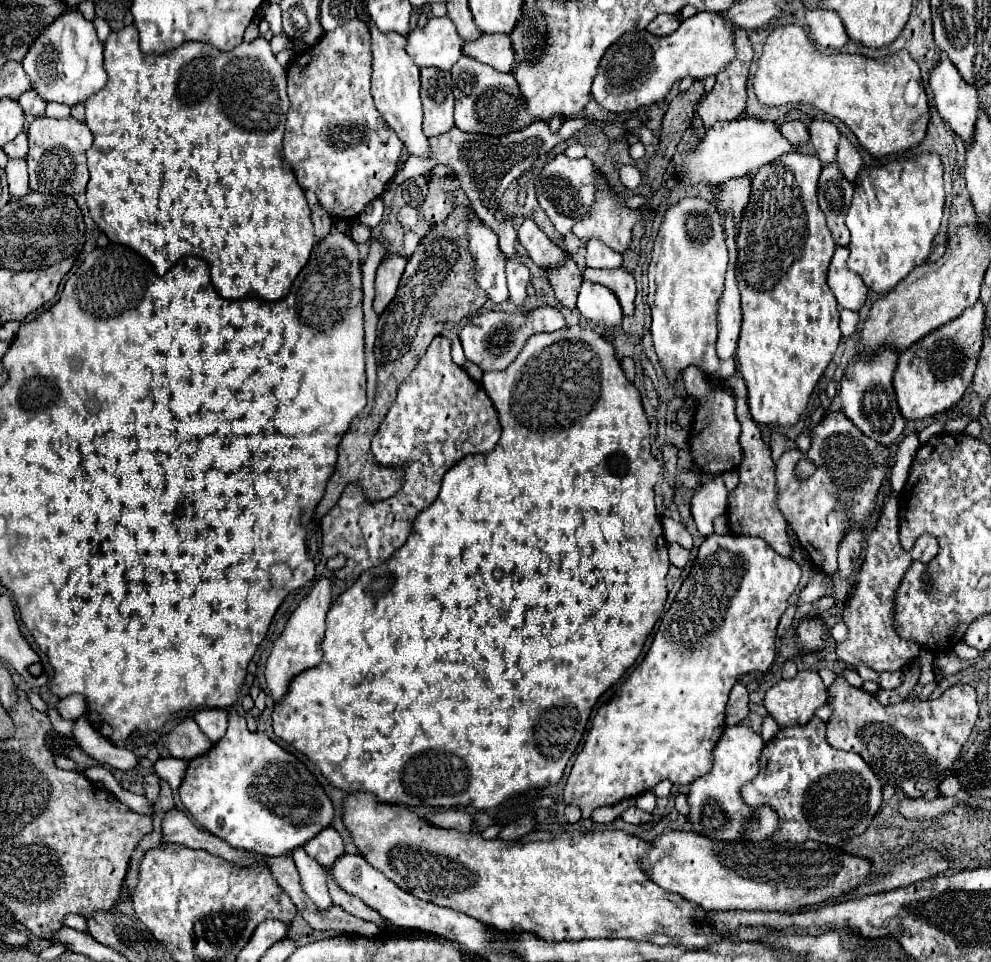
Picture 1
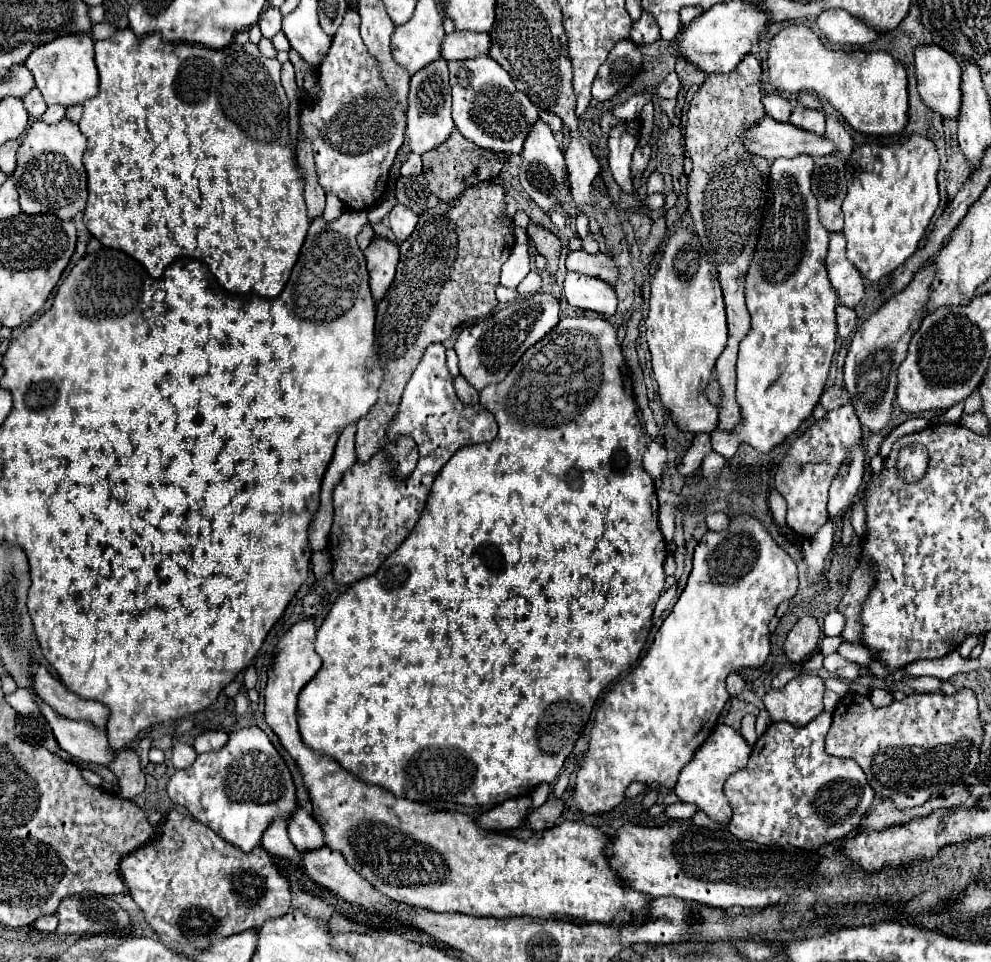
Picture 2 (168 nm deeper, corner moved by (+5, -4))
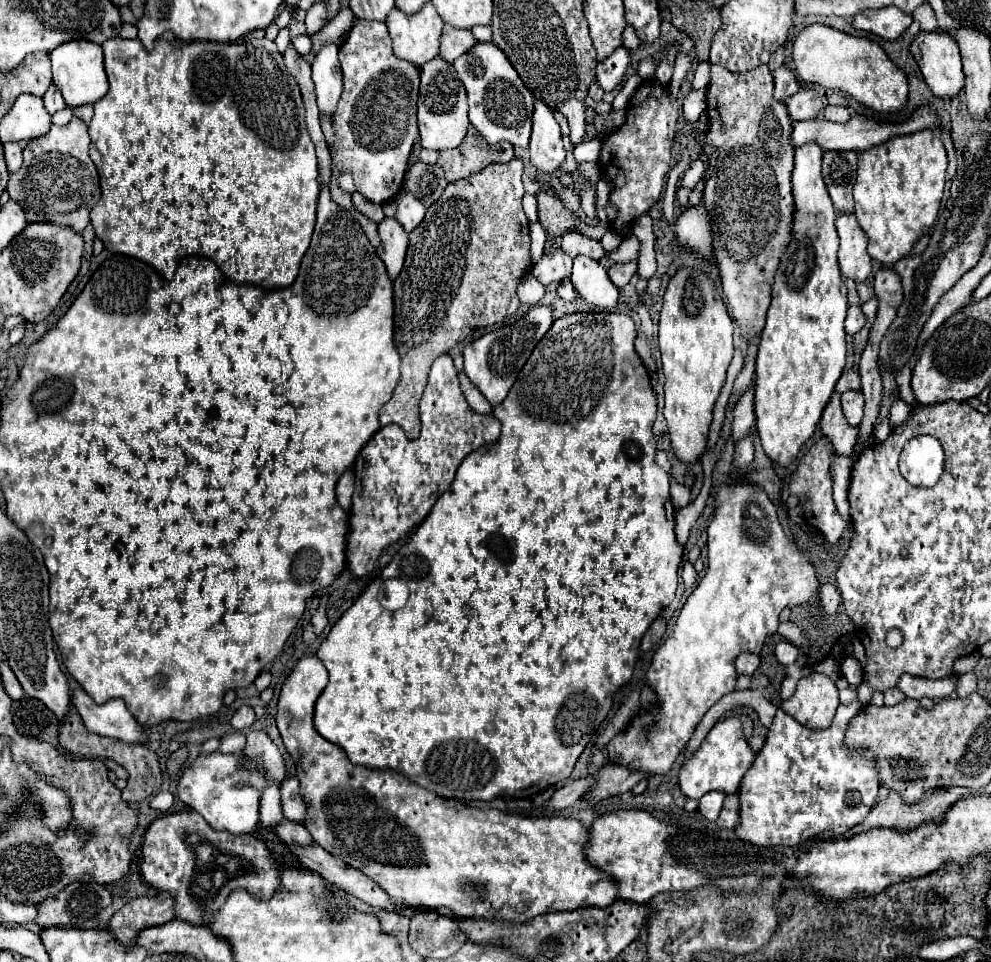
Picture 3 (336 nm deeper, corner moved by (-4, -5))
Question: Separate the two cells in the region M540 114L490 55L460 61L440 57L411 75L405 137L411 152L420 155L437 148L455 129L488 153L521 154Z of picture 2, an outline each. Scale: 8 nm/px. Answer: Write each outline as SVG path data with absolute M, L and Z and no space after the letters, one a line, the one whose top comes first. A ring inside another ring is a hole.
M490 55L447 61L447 64L455 129L488 153L521 154L530 129L540 119L540 109L516 87L508 72Z
M440 57L425 68L411 75L408 93L406 141L411 152L424 155L432 148L437 148L455 130L451 116L451 87L449 84L449 68L447 60Z

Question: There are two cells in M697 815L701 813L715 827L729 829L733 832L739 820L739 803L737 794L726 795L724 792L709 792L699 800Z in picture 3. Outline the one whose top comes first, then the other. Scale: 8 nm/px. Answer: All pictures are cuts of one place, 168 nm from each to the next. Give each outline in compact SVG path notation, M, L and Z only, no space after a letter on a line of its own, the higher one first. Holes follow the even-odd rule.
M709 792L699 800L698 809L696 810L697 815L701 813L705 819L709 819L711 824L717 822L720 815L721 808L726 799L726 793L724 792Z
M737 794L726 795L726 799L723 803L723 808L721 808L720 815L714 825L715 827L719 826L721 829L729 829L729 832L733 832L738 820L738 796Z

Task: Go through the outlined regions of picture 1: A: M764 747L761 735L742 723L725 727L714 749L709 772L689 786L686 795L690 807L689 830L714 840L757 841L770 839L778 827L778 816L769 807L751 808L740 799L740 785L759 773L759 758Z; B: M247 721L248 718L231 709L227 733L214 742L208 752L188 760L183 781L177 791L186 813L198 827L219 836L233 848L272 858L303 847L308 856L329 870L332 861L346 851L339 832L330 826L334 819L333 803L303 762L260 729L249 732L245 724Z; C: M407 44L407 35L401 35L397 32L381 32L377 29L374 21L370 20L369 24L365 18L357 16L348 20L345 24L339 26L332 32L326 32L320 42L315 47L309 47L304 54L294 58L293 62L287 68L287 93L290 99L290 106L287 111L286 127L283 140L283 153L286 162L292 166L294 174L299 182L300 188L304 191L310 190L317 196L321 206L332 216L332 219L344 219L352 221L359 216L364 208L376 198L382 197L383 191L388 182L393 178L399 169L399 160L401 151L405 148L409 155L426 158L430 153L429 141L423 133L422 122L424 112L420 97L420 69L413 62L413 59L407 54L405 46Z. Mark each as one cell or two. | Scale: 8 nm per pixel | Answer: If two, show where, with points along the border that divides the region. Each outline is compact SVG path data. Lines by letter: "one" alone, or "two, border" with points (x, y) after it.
A: one
B: two, border (329, 826), (322, 827), (301, 846)
C: two, border (369, 24), (367, 27), (371, 55), (370, 92), (376, 110), (396, 133), (404, 147)

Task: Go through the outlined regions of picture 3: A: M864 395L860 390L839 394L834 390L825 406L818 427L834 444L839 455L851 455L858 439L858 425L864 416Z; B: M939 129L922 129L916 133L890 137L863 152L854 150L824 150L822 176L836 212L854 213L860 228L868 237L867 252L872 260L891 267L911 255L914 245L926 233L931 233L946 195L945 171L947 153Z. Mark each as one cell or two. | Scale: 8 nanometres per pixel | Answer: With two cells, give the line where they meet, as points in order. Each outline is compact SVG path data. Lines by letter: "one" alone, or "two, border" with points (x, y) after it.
A: two, border (840, 394), (839, 401), (844, 418), (849, 424), (857, 426)
B: two, border (858, 152), (855, 181), (851, 192), (854, 212)

